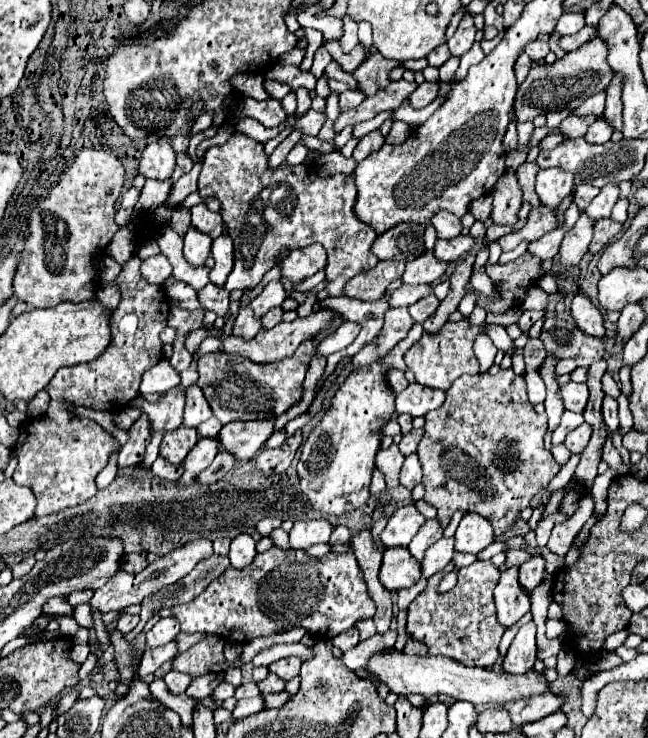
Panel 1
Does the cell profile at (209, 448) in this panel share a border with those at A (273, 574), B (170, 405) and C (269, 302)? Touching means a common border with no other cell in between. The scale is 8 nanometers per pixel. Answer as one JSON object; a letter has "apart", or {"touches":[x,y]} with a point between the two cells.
{"A":"apart","B":"apart","C":"apart"}

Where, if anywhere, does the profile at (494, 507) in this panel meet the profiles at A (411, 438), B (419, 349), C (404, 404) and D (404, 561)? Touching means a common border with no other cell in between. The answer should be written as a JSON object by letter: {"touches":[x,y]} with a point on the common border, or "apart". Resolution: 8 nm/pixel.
{"A":{"touches":[420,439]},"B":{"touches":[460,377]},"C":{"touches":[439,406]},"D":"apart"}

